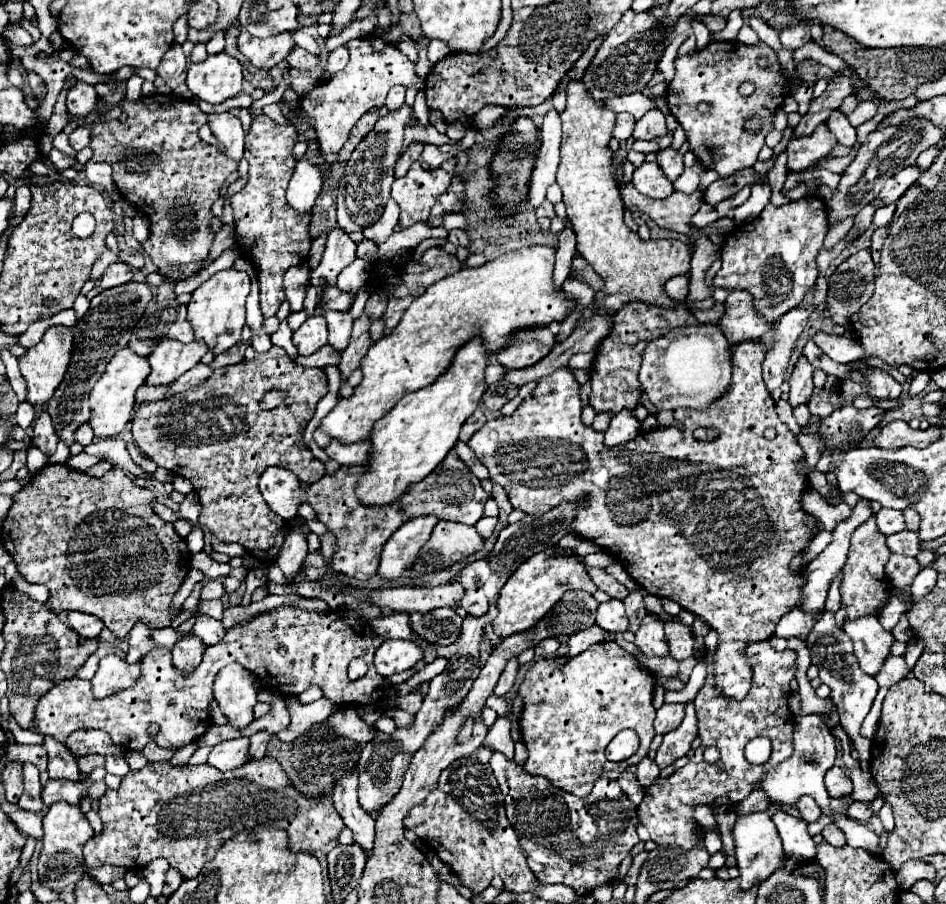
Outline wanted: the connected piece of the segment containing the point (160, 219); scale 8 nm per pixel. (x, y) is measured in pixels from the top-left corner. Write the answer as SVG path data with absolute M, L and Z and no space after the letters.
M152 95L152 97L140 97L138 101L122 101L126 119L116 121L100 121L100 113L106 107L104 101L98 101L98 107L88 117L78 117L78 125L94 123L94 139L90 147L94 149L92 161L106 161L112 165L114 183L118 191L132 203L136 209L148 217L150 235L142 243L144 251L150 255L152 263L158 267L158 273L168 283L184 281L204 269L204 261L210 255L210 247L214 241L214 233L210 231L212 225L212 205L220 197L220 189L226 181L226 177L238 169L236 161L228 161L228 157L222 157L222 153L200 139L198 131L206 123L206 113L200 111L200 107L194 101L182 99L178 95Z

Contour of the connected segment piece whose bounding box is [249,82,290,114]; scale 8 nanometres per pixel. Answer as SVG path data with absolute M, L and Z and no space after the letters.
M281 82L273 92L265 94L261 99L254 101L249 109L250 113L252 114L255 109L263 109L266 105L281 101L284 91L288 87L290 87L290 85Z

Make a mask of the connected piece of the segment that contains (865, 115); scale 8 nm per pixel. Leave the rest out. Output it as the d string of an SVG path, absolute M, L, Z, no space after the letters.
M862 101L858 103L858 107L848 115L848 121L852 127L862 125L864 121L870 121L876 115L876 105L872 101Z

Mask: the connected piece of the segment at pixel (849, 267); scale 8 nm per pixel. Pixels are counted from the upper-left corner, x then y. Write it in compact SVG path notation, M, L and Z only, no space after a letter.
M862 249L846 259L832 277L828 277L828 315L836 325L848 325L850 317L872 297L874 263L870 251Z

